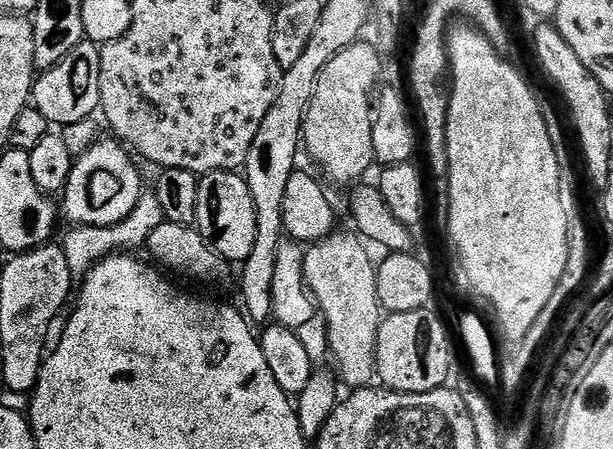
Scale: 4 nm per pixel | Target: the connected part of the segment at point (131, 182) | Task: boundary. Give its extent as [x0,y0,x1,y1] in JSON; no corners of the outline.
[62,139,146,227]

